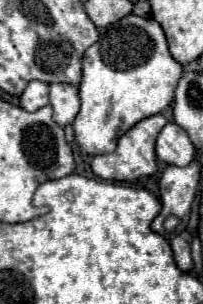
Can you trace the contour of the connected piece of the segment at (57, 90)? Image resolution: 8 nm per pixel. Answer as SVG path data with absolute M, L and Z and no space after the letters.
M49 84L49 100L53 106L53 120L59 126L71 124L79 112L79 94L71 84Z

